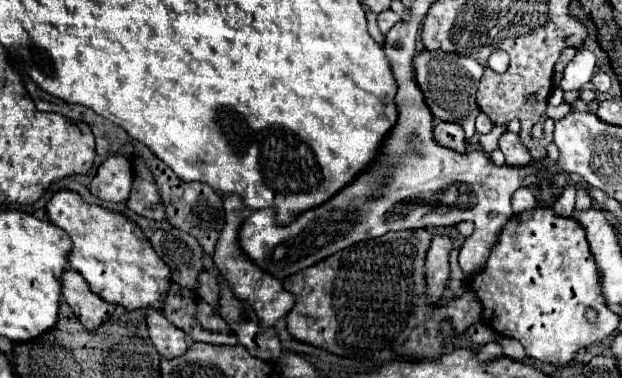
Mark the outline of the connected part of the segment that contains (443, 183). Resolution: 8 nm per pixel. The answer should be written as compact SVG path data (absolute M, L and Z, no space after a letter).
M390 34L384 42L384 50L398 80L396 106L400 116L396 128L384 140L374 164L342 192L338 192L338 196L332 196L322 206L300 214L288 226L276 226L272 208L252 212L240 226L238 242L242 252L256 262L258 268L278 280L314 266L338 250L386 232L428 226L456 226L464 220L470 220L476 226L470 242L462 245L458 257L462 272L470 274L470 270L478 270L478 266L486 262L494 247L494 238L498 238L498 230L502 230L506 218L512 214L510 196L520 186L536 186L540 190L540 200L546 206L556 202L552 180L538 166L538 162L530 162L526 166L496 166L482 150L456 154L454 150L438 146L432 136L432 114L422 104L418 84L412 82L412 60L416 52L400 52L404 48L400 48L400 42L392 42Z

